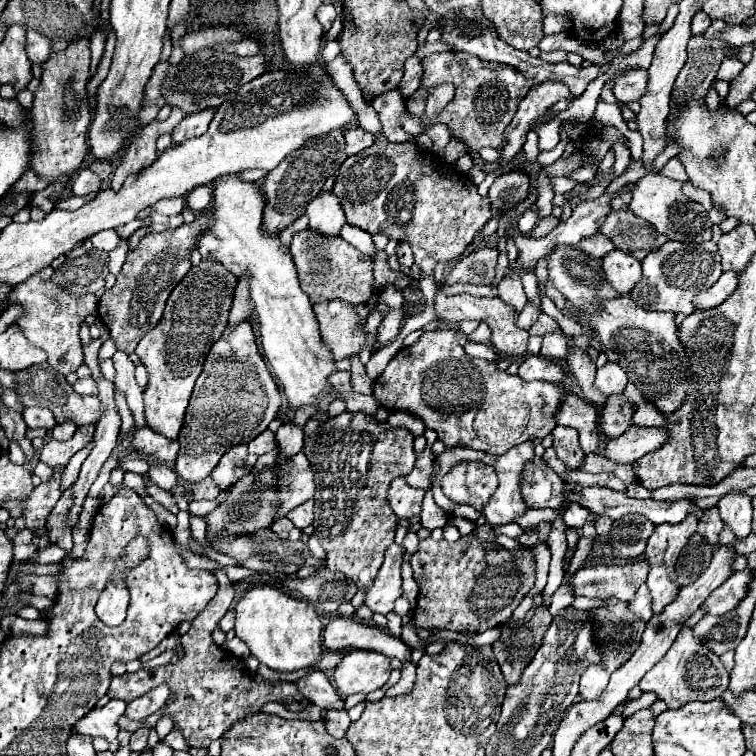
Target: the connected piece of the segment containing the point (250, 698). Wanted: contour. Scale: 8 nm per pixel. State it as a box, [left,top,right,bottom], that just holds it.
[108,567,302,747]

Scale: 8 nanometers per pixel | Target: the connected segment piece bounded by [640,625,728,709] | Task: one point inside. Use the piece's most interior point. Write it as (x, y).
(689, 672)

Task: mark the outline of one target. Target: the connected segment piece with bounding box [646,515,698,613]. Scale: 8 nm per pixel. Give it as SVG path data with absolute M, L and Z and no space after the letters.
M688 515L682 523L678 525L672 525L672 523L664 523L664 525L658 525L654 535L648 539L648 547L646 547L646 557L650 557L652 561L652 569L648 573L648 589L652 593L652 609L654 613L660 613L670 601L674 601L674 595L678 593L678 585L676 585L676 573L674 573L674 563L682 551L682 547L686 545L688 537L692 533L696 533L696 527L698 527L698 519L696 515Z

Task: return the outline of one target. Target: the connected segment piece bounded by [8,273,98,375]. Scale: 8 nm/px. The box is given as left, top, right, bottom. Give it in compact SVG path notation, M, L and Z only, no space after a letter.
M36 273L34 277L28 277L20 283L20 289L12 289L10 305L20 305L24 313L16 319L16 325L22 329L22 333L42 351L48 355L48 363L62 375L68 375L76 371L82 363L82 345L80 345L80 325L88 315L94 315L98 309L98 299L92 293L86 295L72 295L64 287L52 283L50 279L40 279Z

